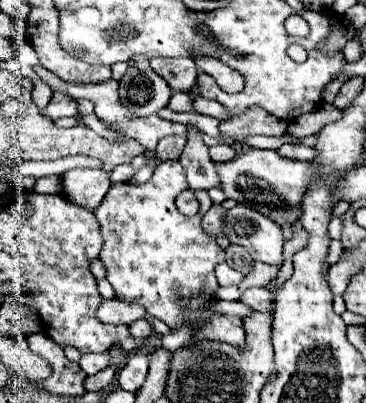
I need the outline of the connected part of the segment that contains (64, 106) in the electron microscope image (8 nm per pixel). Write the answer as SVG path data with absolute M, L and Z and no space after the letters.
M55 92L51 102L41 110L45 116L51 116L53 120L57 118L63 118L63 116L75 116L77 114L77 102L67 96L67 94L59 94Z

